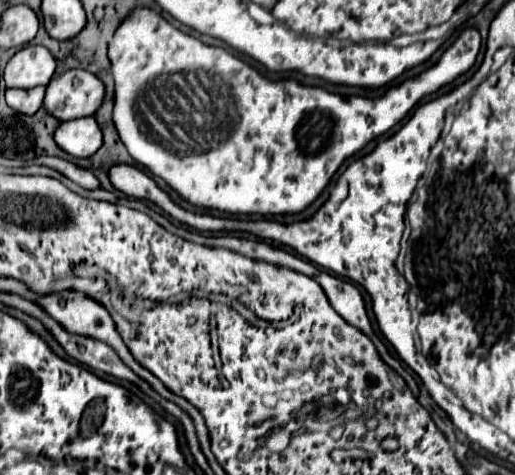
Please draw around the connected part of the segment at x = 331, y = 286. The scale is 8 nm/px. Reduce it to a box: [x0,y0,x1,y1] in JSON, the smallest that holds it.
[314,271,418,391]

